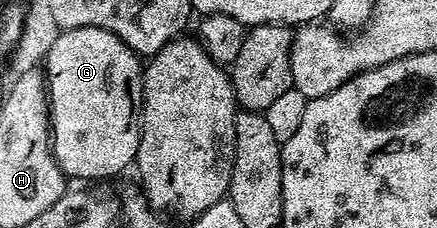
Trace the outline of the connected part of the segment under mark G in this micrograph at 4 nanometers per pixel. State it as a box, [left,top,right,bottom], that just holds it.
[43,28,143,180]

